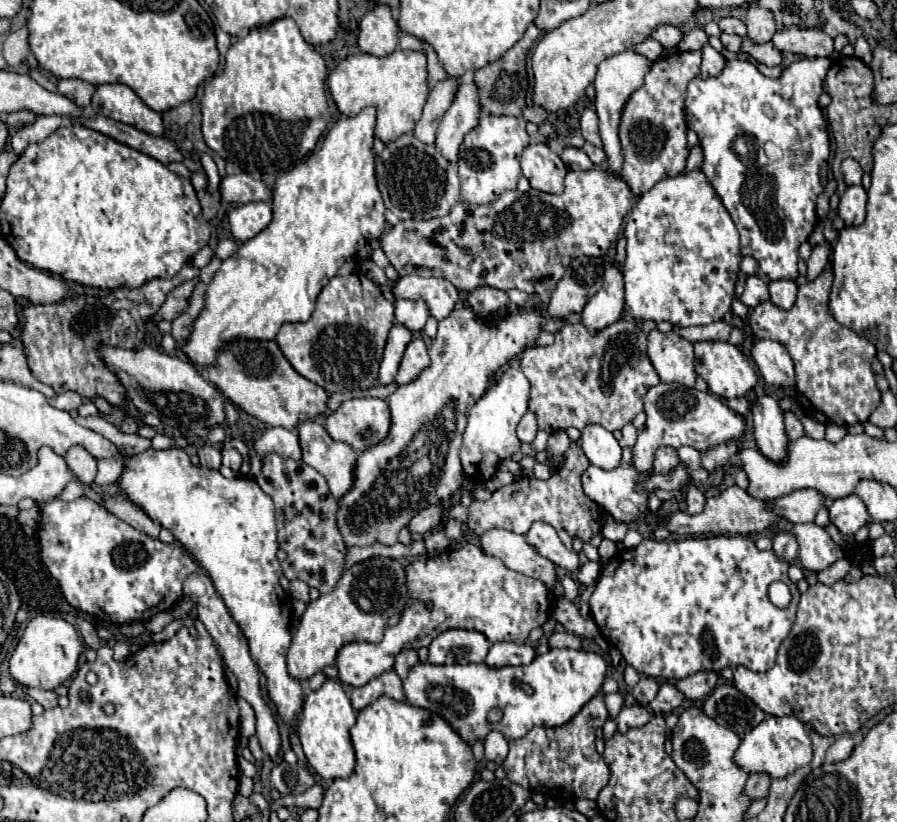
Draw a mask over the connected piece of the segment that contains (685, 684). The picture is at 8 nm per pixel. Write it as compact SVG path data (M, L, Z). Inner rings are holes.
M696 672L692 676L686 676L676 682L676 688L684 694L684 698L692 702L700 702L712 694L712 690L718 684L718 674L714 672Z

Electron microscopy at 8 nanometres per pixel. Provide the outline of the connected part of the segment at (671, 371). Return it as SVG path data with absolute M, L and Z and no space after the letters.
M652 330L648 334L648 356L660 376L660 382L676 382L688 388L696 382L694 346L676 332Z

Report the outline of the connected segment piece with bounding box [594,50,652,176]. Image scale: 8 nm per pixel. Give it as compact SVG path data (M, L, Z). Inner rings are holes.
M626 50L622 54L606 58L598 66L598 74L594 80L594 88L596 88L594 106L596 106L596 114L600 118L600 138L602 138L602 146L604 146L606 160L608 160L608 172L612 172L614 176L622 176L622 164L624 164L620 138L618 138L620 116L624 112L624 104L628 102L628 96L632 96L632 92L644 84L644 76L650 70L650 64L652 64L650 60L636 54L634 50Z

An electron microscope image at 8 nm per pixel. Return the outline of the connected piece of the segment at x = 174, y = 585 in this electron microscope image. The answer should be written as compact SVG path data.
M84 496L74 502L46 502L42 506L38 538L42 546L40 558L50 574L58 580L68 604L90 616L106 616L112 624L148 622L156 612L172 610L172 606L184 598L184 580L198 572L196 560L186 550L182 550L178 542L164 544L158 538L132 528L124 520L110 514L102 504Z

